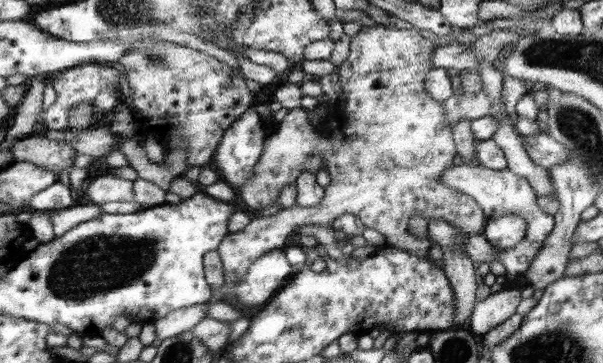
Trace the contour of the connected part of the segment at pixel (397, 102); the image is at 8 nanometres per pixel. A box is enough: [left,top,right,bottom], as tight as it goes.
[153,24,487,339]

